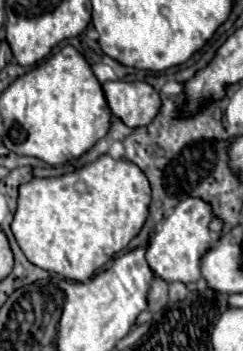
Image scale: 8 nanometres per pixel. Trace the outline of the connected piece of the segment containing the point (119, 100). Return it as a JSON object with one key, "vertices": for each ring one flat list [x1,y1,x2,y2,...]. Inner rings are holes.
{"vertices":[[104,82,102,90,112,114,128,128,148,126,160,110,158,92,146,82]]}

